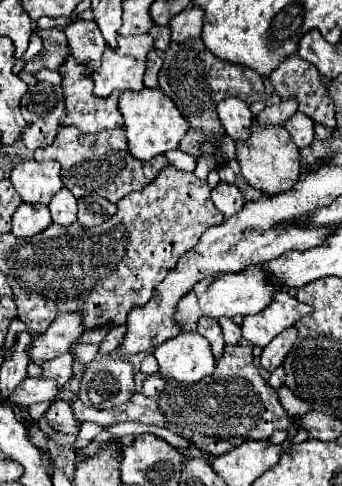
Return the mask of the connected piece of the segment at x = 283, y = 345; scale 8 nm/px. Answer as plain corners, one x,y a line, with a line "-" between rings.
290,327
290,329
286,329
282,335
274,337
272,343
262,351
260,363
262,363
262,367
264,367
268,373
272,373
278,365
282,365
282,361
286,359
286,355
288,355
290,349
292,349
296,337
298,337
296,327

